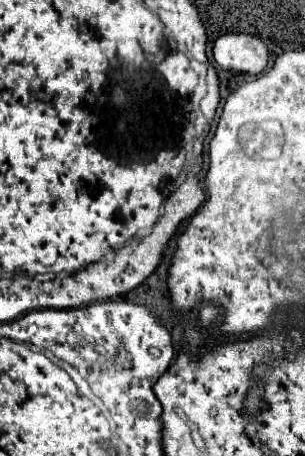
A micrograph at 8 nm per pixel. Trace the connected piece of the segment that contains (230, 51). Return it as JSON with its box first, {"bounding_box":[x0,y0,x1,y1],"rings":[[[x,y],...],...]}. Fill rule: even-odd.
{"bounding_box":[212,34,268,74],"rings":[[[224,34],[214,42],[212,56],[228,72],[260,74],[268,64],[268,48],[250,34]]]}

